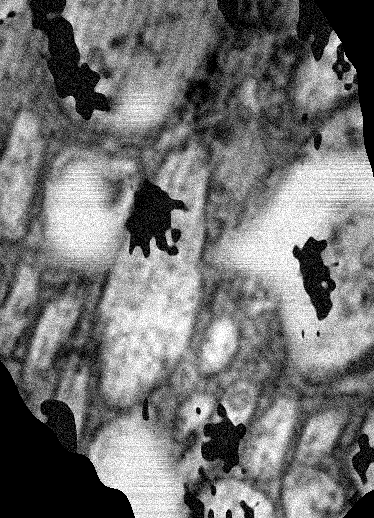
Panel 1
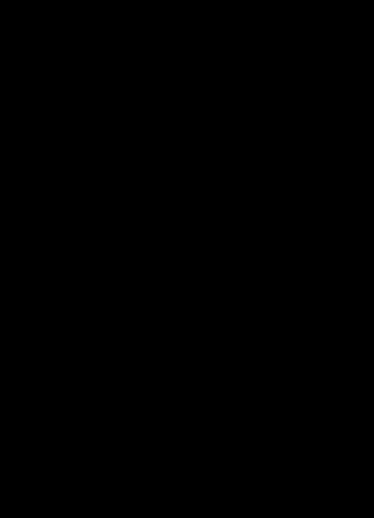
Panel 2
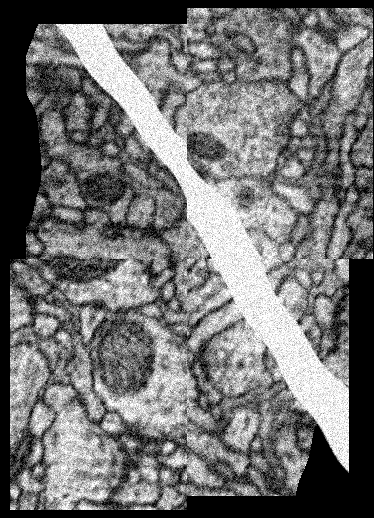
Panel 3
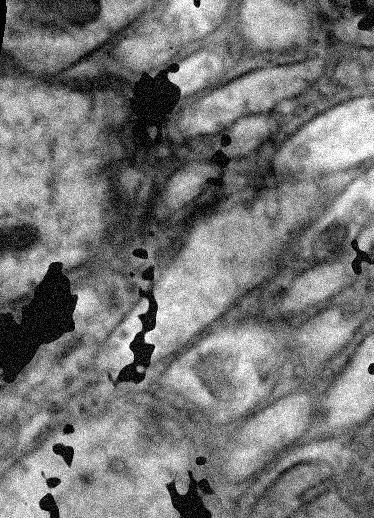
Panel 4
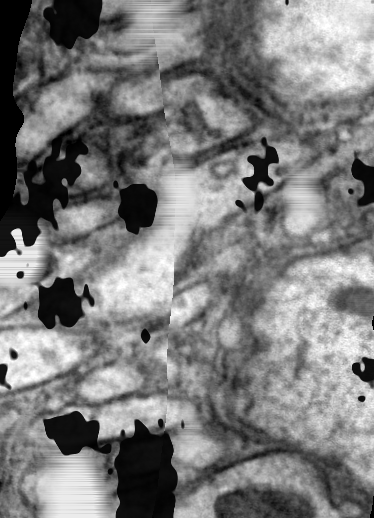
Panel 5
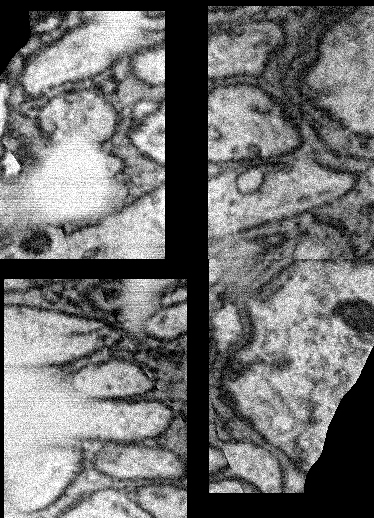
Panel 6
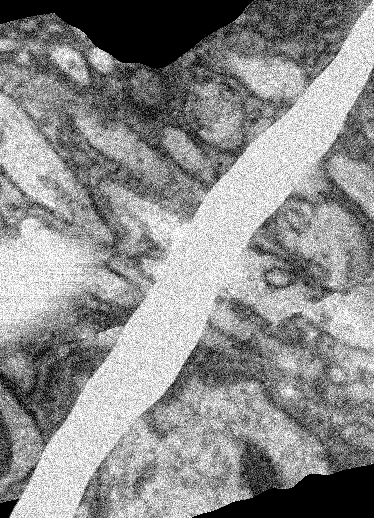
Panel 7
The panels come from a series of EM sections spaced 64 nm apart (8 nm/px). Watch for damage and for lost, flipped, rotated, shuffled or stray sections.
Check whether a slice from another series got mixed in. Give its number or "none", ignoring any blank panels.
3

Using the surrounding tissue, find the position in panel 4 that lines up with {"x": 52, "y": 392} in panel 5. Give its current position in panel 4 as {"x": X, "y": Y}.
{"x": 291, "y": 118}

